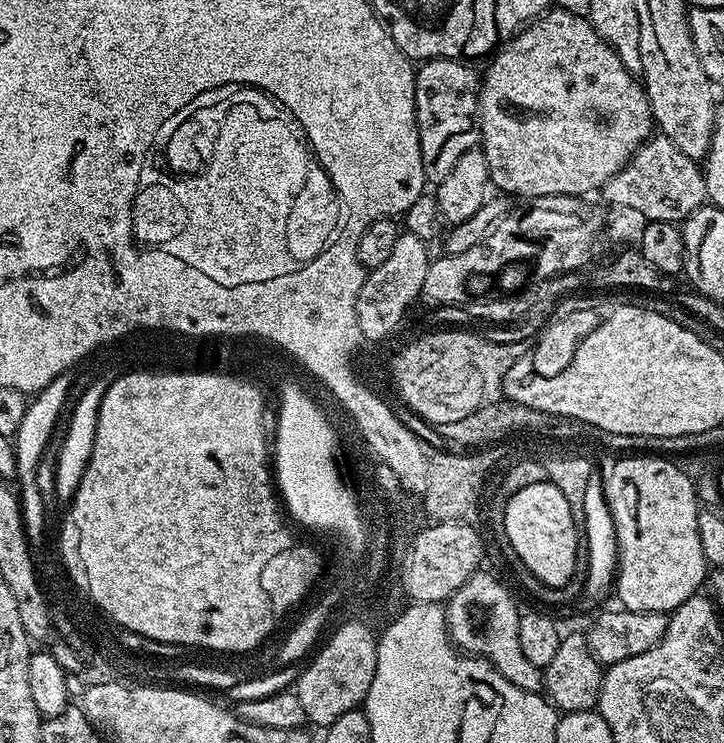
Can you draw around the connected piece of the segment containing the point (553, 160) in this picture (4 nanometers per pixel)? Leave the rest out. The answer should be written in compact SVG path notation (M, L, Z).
M553 7L543 16L532 21L531 24L520 29L511 40L507 41L487 61L488 69L482 72L482 79L478 84L478 127L480 130L479 147L482 149L488 167L488 178L509 197L528 196L582 196L588 192L600 190L608 179L613 178L631 160L640 146L653 135L654 121L651 104L645 92L643 83L618 58L618 54L592 28L592 24L583 15L564 11L563 8Z

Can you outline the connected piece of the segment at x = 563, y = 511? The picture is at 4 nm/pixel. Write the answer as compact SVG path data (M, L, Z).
M550 483L528 485L517 490L505 506L505 520L502 534L509 540L510 546L518 552L518 557L529 567L529 573L540 579L548 587L562 587L568 582L574 571L574 553L577 551L577 537L574 521L570 515L570 506L566 497L558 491L558 486Z

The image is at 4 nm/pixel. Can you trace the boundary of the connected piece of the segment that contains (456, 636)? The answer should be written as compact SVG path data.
M478 570L452 596L444 608L444 622L448 625L448 639L461 653L479 656L487 660L506 682L514 682L527 692L540 692L542 688L541 669L529 662L522 654L518 643L518 622L521 609L516 608L512 596L485 570Z

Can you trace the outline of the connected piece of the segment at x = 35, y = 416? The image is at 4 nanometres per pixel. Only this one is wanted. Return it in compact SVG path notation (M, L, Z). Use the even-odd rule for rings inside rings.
M65 374L54 378L42 391L35 393L31 397L26 415L22 418L22 426L18 426L14 437L14 447L16 449L16 475L15 479L20 480L18 484L18 499L20 502L20 513L24 519L24 529L28 535L28 543L33 546L40 546L44 540L44 506L46 500L39 492L37 477L39 460L50 442L55 423L58 421L59 411L66 401L66 394L72 386L71 375Z

